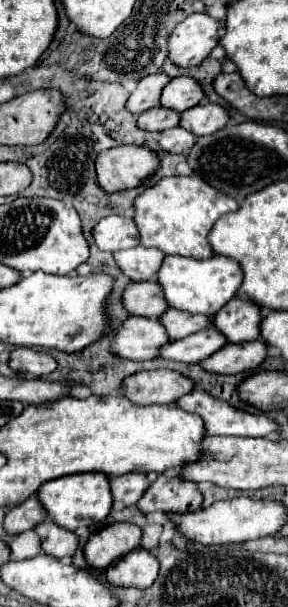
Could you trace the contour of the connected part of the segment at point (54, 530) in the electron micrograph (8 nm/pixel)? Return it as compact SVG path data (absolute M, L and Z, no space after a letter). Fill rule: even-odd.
M43 521L35 527L35 533L41 537L41 547L47 555L53 555L57 559L73 557L79 545L79 539L73 531L65 531L63 527L57 527L53 521Z

